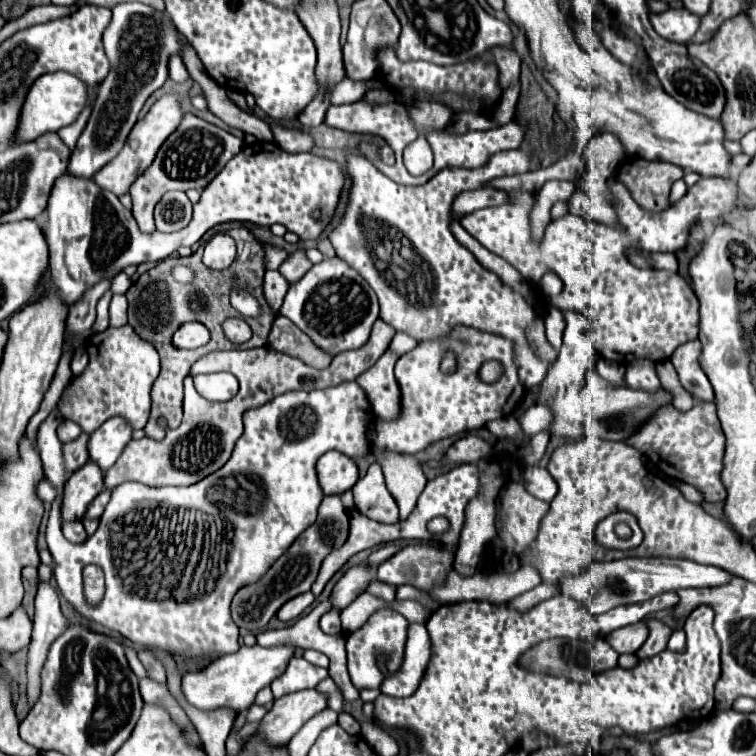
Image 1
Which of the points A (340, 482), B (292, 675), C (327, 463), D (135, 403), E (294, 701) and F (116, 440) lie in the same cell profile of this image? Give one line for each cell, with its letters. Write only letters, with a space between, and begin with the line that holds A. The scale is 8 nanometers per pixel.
A C
B
D
E
F

